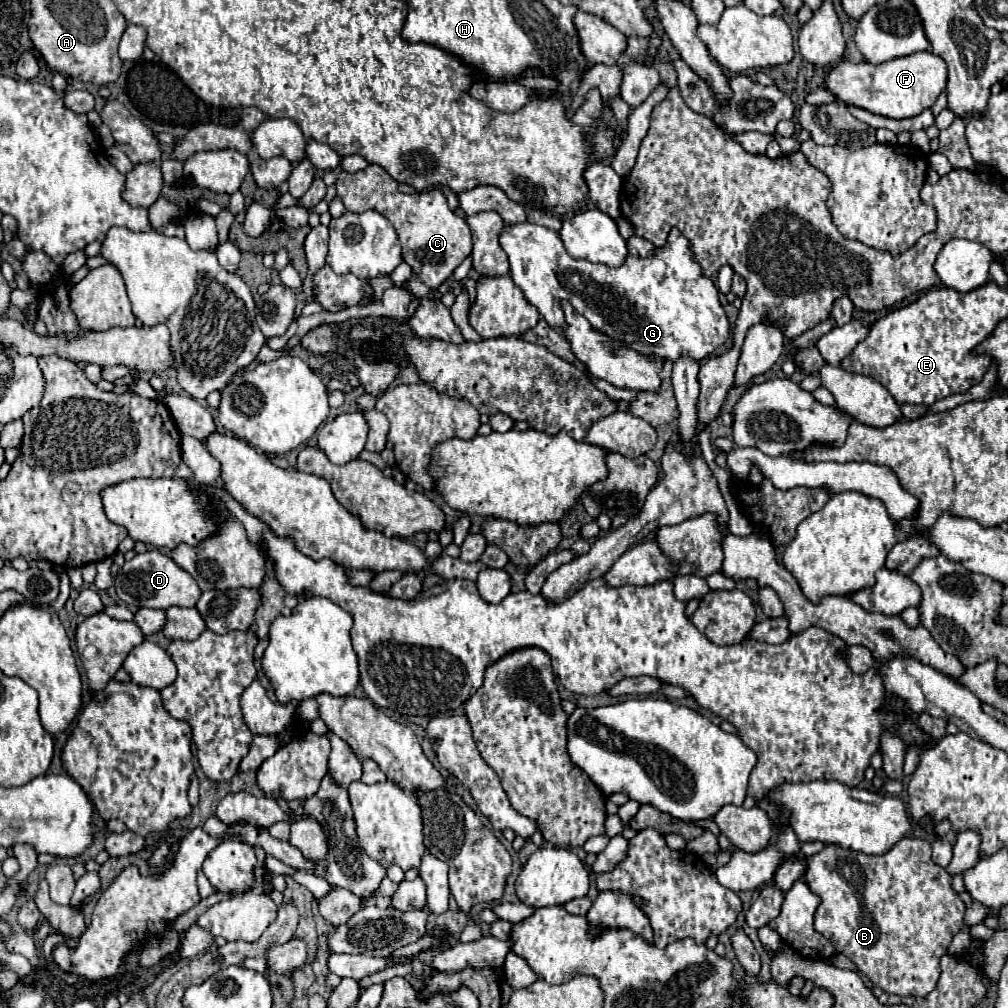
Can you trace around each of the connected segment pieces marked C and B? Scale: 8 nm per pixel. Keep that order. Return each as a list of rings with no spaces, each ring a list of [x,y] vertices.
[[[368,165],[356,173],[342,171],[336,181],[336,191],[348,211],[362,213],[372,209],[382,213],[394,225],[402,245],[404,261],[428,289],[438,289],[472,253],[470,227],[462,217],[448,209],[446,197],[440,189],[406,195],[398,191],[398,183],[380,165]]]
[[[902,837],[882,855],[852,853],[852,849],[826,845],[820,853],[806,857],[804,881],[810,891],[822,899],[814,913],[814,929],[822,933],[838,953],[852,959],[876,987],[900,997],[924,997],[924,993],[930,993],[936,987],[940,957],[958,931],[968,931],[982,941],[994,933],[986,925],[968,927],[964,923],[964,901],[952,889],[952,877],[944,867],[938,867],[932,861],[930,843],[916,837]]]

